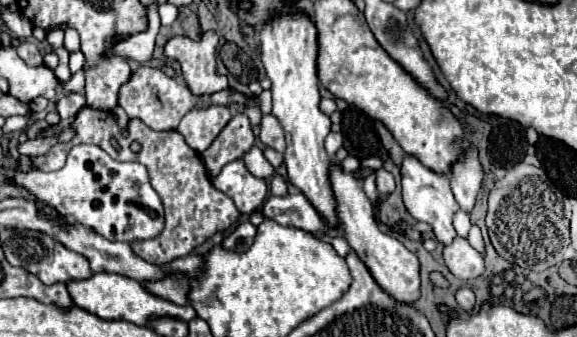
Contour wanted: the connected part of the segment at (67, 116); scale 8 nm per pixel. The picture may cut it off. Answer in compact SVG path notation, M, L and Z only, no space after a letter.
M67 94L67 96L63 96L63 98L57 102L57 110L59 110L61 120L63 120L61 124L63 124L63 126L71 124L71 122L75 120L77 112L79 112L83 106L85 106L85 96L81 96L81 94Z

